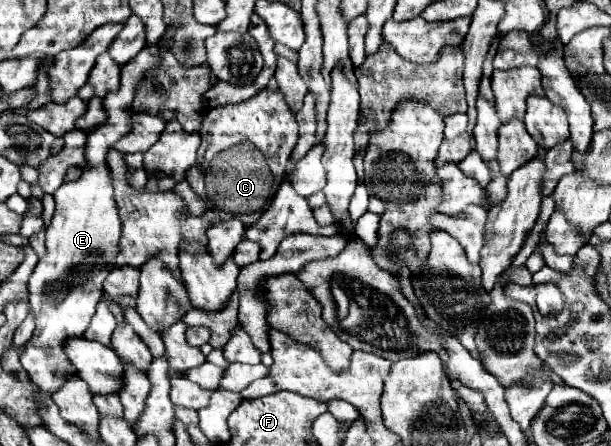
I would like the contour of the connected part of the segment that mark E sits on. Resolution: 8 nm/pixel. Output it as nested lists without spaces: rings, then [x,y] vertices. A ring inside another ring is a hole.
[[[172,24],[164,38],[158,44],[158,54],[154,56],[150,48],[142,48],[136,58],[122,66],[120,88],[106,94],[104,110],[106,124],[100,124],[86,132],[86,164],[80,166],[80,176],[76,180],[64,182],[56,192],[56,210],[52,222],[46,230],[46,254],[38,260],[30,280],[30,310],[36,318],[36,330],[30,342],[24,344],[20,354],[22,368],[28,372],[30,380],[44,392],[52,394],[62,386],[68,374],[74,374],[74,366],[68,362],[62,352],[62,342],[70,336],[82,336],[90,324],[90,318],[96,310],[98,300],[102,298],[102,282],[114,266],[114,256],[118,252],[118,242],[122,236],[122,220],[114,202],[112,172],[106,164],[106,154],[112,150],[118,138],[124,138],[130,132],[132,116],[136,114],[130,106],[134,104],[138,86],[150,70],[156,70],[162,64],[162,58],[170,46],[170,34],[178,30],[178,24]]]

